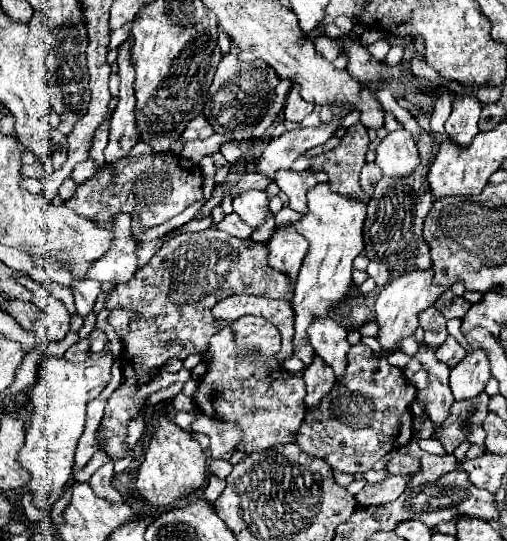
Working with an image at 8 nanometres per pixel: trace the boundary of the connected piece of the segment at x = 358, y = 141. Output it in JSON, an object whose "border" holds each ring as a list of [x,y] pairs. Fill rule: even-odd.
{"border":[[[358,122],[347,129],[339,146],[327,154],[315,156],[311,160],[311,170],[323,170],[329,176],[329,184],[343,196],[353,196],[357,200],[369,200],[369,196],[359,186],[359,170],[365,164],[367,144],[370,139],[367,129]]]}

